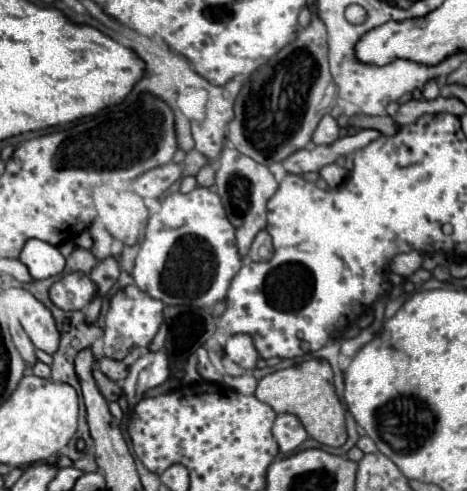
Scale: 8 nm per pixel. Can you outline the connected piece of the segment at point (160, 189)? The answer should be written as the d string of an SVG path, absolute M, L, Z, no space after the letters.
M166 163L162 167L150 169L148 173L140 175L132 181L130 189L140 197L162 197L178 179L182 177L182 165Z

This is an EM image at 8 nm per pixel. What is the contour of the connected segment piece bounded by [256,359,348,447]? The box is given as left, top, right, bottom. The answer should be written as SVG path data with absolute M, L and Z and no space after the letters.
M308 359L290 369L274 371L262 377L256 389L256 397L268 403L276 413L296 415L302 421L308 435L322 445L342 447L348 439L346 425L344 425L344 407L340 405L340 399L334 391L332 369L326 359Z

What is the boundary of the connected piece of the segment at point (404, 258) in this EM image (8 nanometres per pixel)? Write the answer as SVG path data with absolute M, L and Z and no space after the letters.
M408 251L408 253L400 253L390 261L390 269L402 277L410 277L412 273L416 273L422 265L422 255L416 251Z

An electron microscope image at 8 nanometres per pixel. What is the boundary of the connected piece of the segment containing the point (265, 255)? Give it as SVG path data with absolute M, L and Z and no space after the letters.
M260 231L260 233L256 235L252 247L250 247L248 257L250 257L252 261L270 261L272 255L274 255L274 249L272 249L272 239L270 239L270 235L268 235L266 231Z

